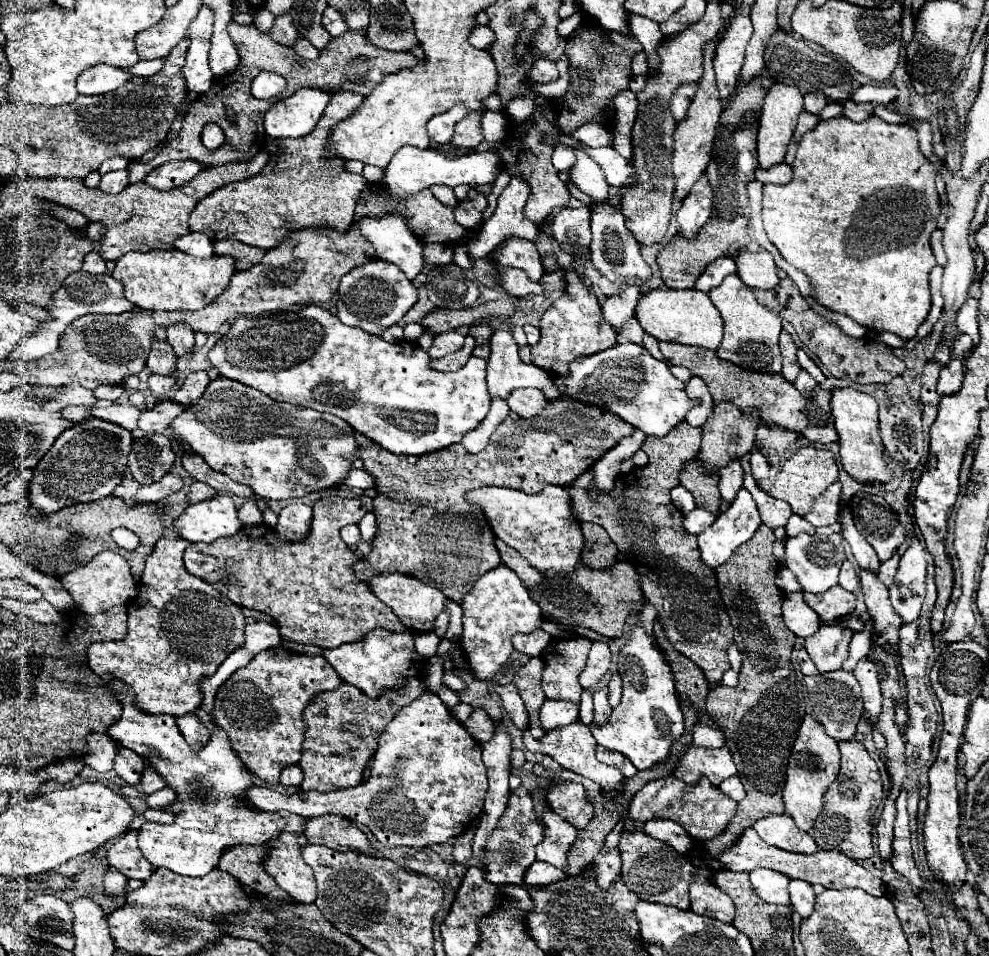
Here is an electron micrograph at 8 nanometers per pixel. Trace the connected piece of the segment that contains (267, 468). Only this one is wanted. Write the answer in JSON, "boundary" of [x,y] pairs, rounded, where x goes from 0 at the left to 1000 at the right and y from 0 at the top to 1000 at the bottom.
{"boundary":[[[226,393],[214,397],[200,423],[172,444],[176,458],[194,467],[208,485],[249,506],[267,523],[295,523],[346,506],[362,481],[358,448],[338,433],[279,421]]]}

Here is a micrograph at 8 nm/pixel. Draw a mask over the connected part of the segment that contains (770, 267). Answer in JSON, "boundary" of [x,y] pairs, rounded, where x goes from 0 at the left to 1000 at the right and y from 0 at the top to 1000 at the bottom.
{"boundary":[[[750,262],[744,268],[744,280],[746,280],[744,285],[746,291],[756,301],[764,301],[764,303],[783,301],[793,291],[793,285],[785,280],[779,264]]]}

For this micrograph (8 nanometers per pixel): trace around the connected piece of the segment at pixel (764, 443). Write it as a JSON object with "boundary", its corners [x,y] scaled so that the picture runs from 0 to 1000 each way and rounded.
{"boundary":[[[766,446],[764,454],[764,469],[772,475],[777,485],[789,485],[795,471],[807,460],[805,452],[791,450],[791,448],[775,448]]]}

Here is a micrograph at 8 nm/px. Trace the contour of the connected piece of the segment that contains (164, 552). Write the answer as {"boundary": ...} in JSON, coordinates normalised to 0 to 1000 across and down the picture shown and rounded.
{"boundary":[[[162,563],[148,586],[144,609],[140,611],[140,626],[129,634],[129,665],[123,672],[93,672],[87,678],[89,695],[95,705],[103,709],[121,709],[138,724],[138,736],[152,747],[186,749],[202,738],[204,726],[200,711],[216,705],[224,690],[247,674],[247,642],[243,634],[229,623],[218,621],[216,613],[191,600],[184,590],[184,577],[192,571],[188,565]]]}

